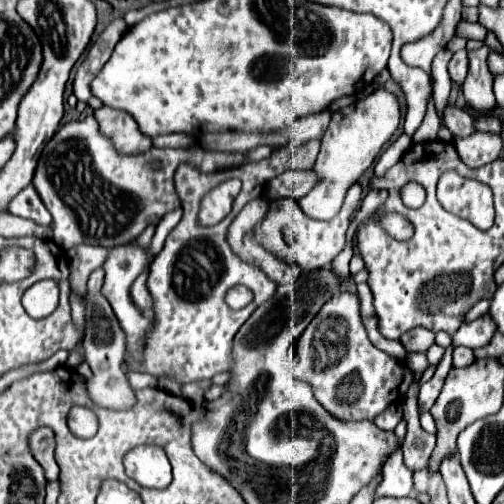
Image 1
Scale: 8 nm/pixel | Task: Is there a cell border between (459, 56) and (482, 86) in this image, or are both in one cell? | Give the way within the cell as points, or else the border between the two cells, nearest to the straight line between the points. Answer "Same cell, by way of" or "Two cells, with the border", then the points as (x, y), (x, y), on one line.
Two cells, with the border (460, 85), (463, 84), (463, 82), (466, 80), (468, 74), (469, 52)

